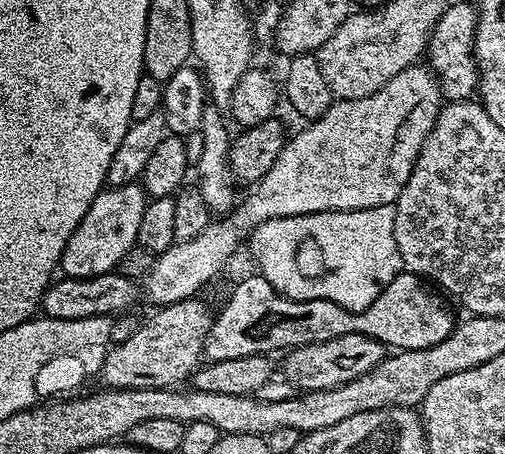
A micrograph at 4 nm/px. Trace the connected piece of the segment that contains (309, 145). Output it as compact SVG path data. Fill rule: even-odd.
M423 65L406 67L397 73L397 77L381 85L377 93L369 93L369 97L332 102L331 108L320 119L310 120L292 139L290 136L284 142L277 161L273 161L273 169L269 169L269 173L259 179L250 190L252 192L244 200L242 198L234 210L218 221L212 221L197 237L185 242L177 241L154 258L150 273L141 285L146 297L155 307L194 298L198 290L224 267L242 239L244 242L252 229L265 220L393 205L401 189L408 183L409 173L421 153L421 145L425 145L425 137L429 137L443 102L438 78Z

